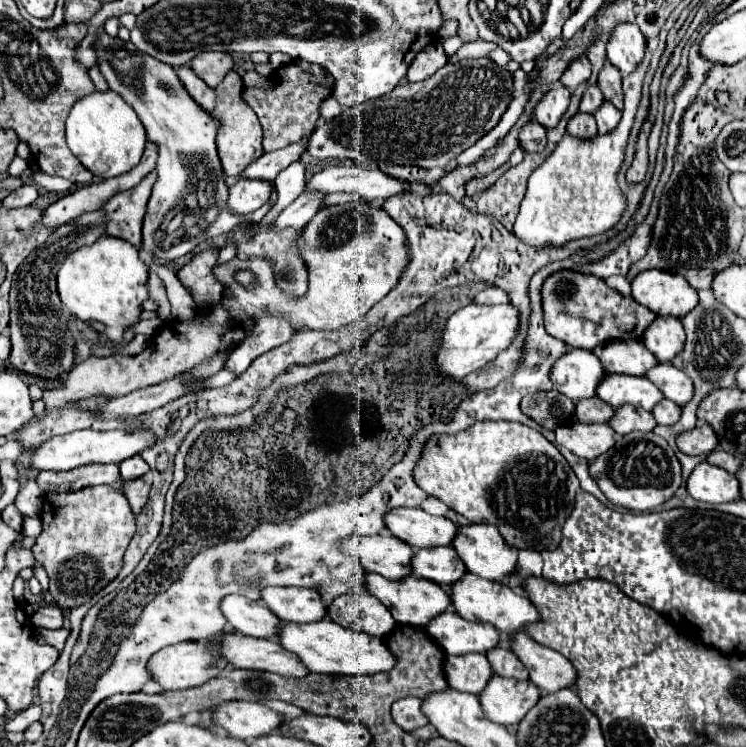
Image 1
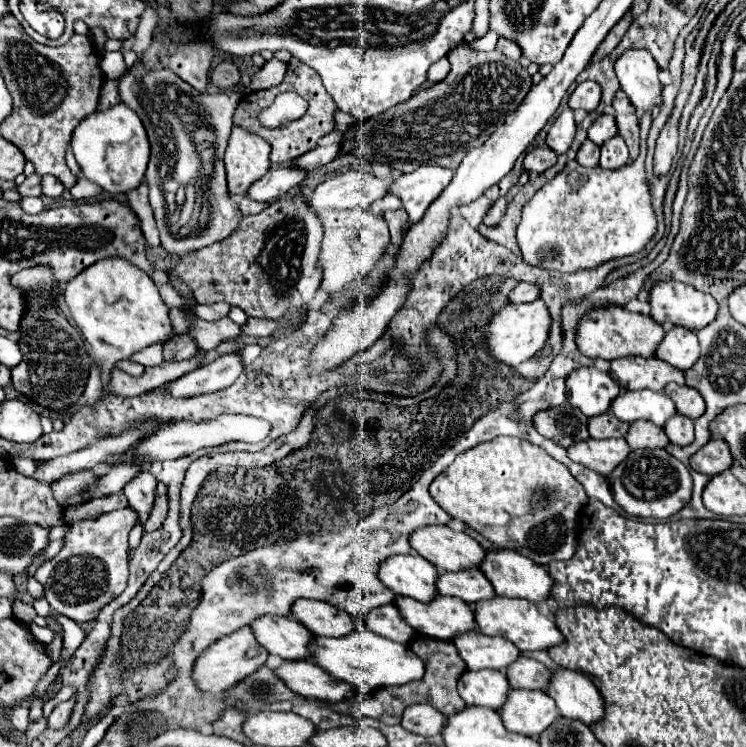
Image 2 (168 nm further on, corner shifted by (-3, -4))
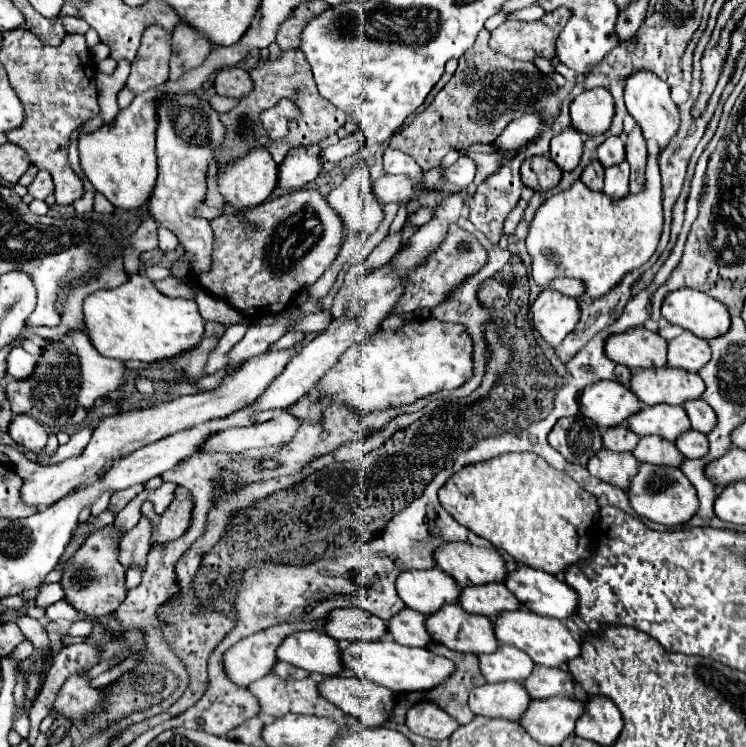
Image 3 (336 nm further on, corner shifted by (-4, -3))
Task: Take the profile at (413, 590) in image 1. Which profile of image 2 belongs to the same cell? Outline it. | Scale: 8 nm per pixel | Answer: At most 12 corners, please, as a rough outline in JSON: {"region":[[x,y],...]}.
{"region":[[397,597],[403,619],[439,641],[477,629],[457,597],[431,603]]}

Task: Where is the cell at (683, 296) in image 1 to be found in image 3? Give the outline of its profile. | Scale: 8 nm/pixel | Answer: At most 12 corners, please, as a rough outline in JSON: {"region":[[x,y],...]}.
{"region":[[692,288],[670,292],[662,316],[704,340],[730,328],[728,308]]}

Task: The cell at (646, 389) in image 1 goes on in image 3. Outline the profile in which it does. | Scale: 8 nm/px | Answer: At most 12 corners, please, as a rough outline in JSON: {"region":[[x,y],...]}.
{"region":[[644,406],[628,418],[638,436],[656,434],[674,442],[690,430],[682,406]]}

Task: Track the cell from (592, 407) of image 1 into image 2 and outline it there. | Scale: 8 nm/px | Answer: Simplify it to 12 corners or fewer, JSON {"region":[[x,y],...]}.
{"region":[[597,415],[589,421],[593,439],[625,437],[629,425],[613,417]]}

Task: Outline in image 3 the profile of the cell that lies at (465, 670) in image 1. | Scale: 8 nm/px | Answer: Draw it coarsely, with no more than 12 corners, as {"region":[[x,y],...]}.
{"region":[[486,682],[470,710],[518,720],[530,696],[520,682]]}

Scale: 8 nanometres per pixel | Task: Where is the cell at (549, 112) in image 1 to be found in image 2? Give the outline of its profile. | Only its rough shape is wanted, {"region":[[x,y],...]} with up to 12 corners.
{"region":[[569,107],[555,119],[547,145],[557,153],[569,151],[575,121]]}

